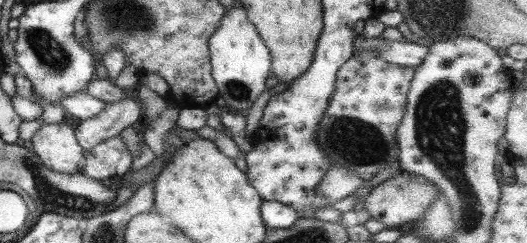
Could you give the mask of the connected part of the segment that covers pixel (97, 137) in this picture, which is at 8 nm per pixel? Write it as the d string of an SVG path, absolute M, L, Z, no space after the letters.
M128 98L122 102L106 104L105 109L90 120L81 121L76 128L76 138L86 156L95 146L120 135L142 117L143 106L138 100Z

